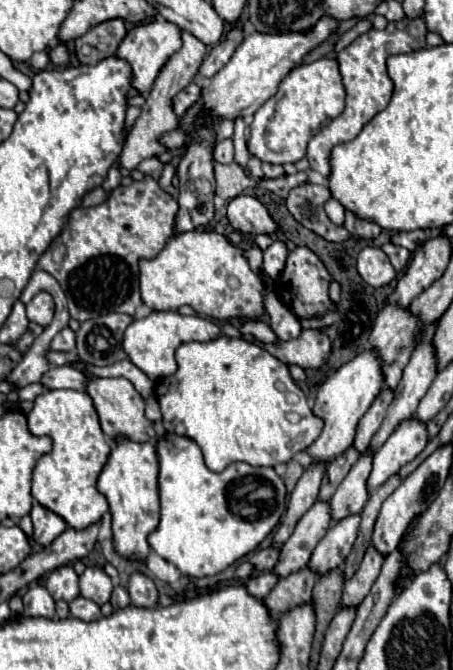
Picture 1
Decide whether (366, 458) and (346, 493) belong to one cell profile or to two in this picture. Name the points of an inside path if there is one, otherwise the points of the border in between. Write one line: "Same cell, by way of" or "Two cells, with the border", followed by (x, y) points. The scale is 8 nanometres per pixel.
Same cell, by way of (353, 476)

